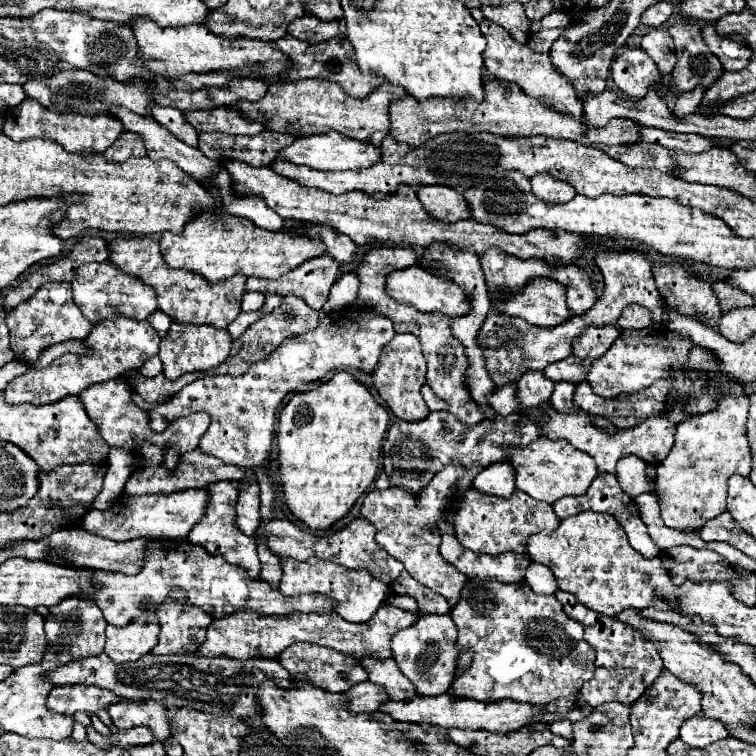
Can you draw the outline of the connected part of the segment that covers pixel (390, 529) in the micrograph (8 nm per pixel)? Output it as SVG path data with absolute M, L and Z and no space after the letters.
M445 466L439 474L435 474L435 478L429 482L427 488L423 488L419 496L413 496L403 488L375 488L365 496L361 506L361 516L377 528L377 544L385 548L393 558L397 558L419 584L441 594L449 602L449 608L459 602L459 594L467 578L463 578L463 574L459 574L459 570L447 564L439 554L441 538L437 532L437 520L443 516L449 490L455 486L457 478L463 472L463 466Z

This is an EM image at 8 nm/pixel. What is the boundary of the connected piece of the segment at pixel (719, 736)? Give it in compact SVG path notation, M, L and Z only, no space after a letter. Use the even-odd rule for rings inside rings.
M701 714L689 718L681 726L681 740L695 748L705 748L711 742L723 740L727 736L729 736L729 732L727 732L727 728L723 728L723 724L719 720L711 720Z

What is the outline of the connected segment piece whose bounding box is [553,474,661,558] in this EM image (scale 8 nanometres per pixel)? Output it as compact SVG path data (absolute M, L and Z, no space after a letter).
M605 474L605 476L597 476L595 480L593 480L593 484L589 486L589 490L583 494L583 496L569 496L569 498L561 498L559 502L555 502L553 504L553 508L555 508L555 514L557 514L557 518L567 518L569 514L577 514L577 512L583 512L583 510L595 510L595 512L609 512L609 514L613 514L617 520L619 520L619 524L623 526L623 530L627 532L627 538L629 538L629 542L631 542L631 546L643 556L643 558L655 558L655 556L659 556L661 554L661 550L657 548L657 544L649 538L649 534L647 534L647 528L645 528L645 524L643 524L643 520L639 518L639 512L637 512L637 508L635 508L635 502L619 488L619 482L617 482L617 478L613 476L613 474Z

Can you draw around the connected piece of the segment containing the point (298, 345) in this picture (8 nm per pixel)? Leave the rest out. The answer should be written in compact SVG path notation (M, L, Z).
M339 310L323 318L319 328L309 334L287 338L263 362L257 362L243 376L205 376L195 380L163 406L149 410L149 424L155 432L167 430L169 422L193 412L207 412L211 424L199 442L201 452L215 454L219 460L243 468L257 468L265 462L273 442L273 420L279 404L303 384L323 382L331 370L355 368L373 372L383 346L395 336L393 324L379 314Z

